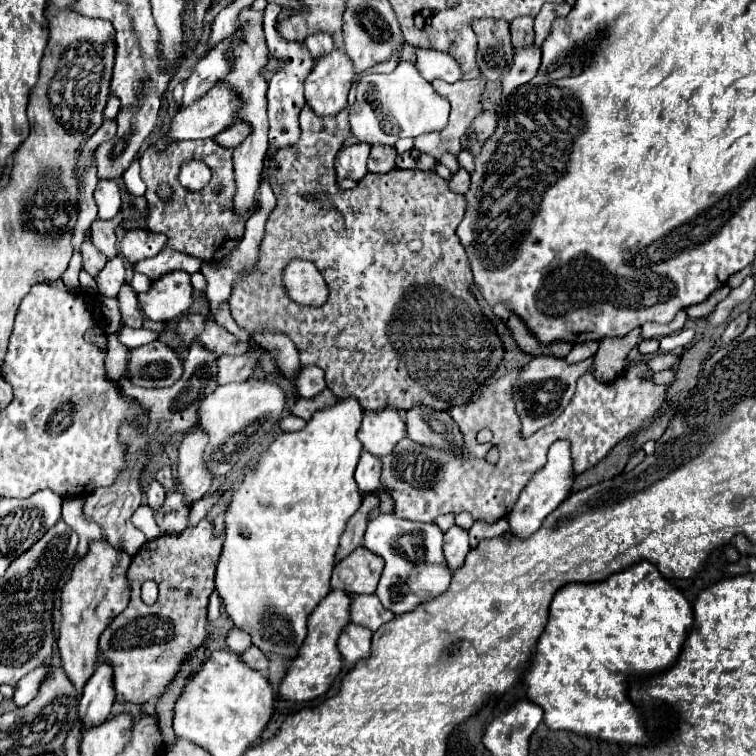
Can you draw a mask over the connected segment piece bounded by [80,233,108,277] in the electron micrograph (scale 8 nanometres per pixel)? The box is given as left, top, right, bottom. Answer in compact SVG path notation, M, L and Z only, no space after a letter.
M88 233L88 241L84 241L84 245L80 249L80 255L82 255L82 269L86 273L90 273L92 277L98 277L98 273L104 269L104 265L108 261L106 255L92 245L92 235L90 233Z

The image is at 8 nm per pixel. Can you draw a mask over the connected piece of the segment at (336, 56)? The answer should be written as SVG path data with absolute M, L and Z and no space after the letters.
M334 49L332 53L324 55L322 59L316 61L316 67L312 69L312 73L306 79L306 105L316 113L316 115L338 115L344 107L346 107L346 97L350 91L350 79L354 75L354 65L352 61L346 57L344 51Z

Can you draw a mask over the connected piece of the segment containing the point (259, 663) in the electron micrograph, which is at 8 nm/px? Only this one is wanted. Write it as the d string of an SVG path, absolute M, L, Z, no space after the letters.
M252 645L250 649L246 649L242 653L242 661L246 665L250 665L252 669L258 669L258 671L266 671L268 669L268 657L256 645Z

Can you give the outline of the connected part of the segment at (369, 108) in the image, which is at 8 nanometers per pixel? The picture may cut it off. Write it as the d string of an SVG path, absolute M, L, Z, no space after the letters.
M400 61L392 73L366 73L358 81L356 103L350 109L350 127L358 141L366 141L370 145L374 145L374 143L394 145L402 137L418 137L428 131L444 129L444 125L448 123L448 111L450 111L448 101L442 99L438 93L434 93L432 85L428 81L424 81L424 77L418 73L416 65Z

